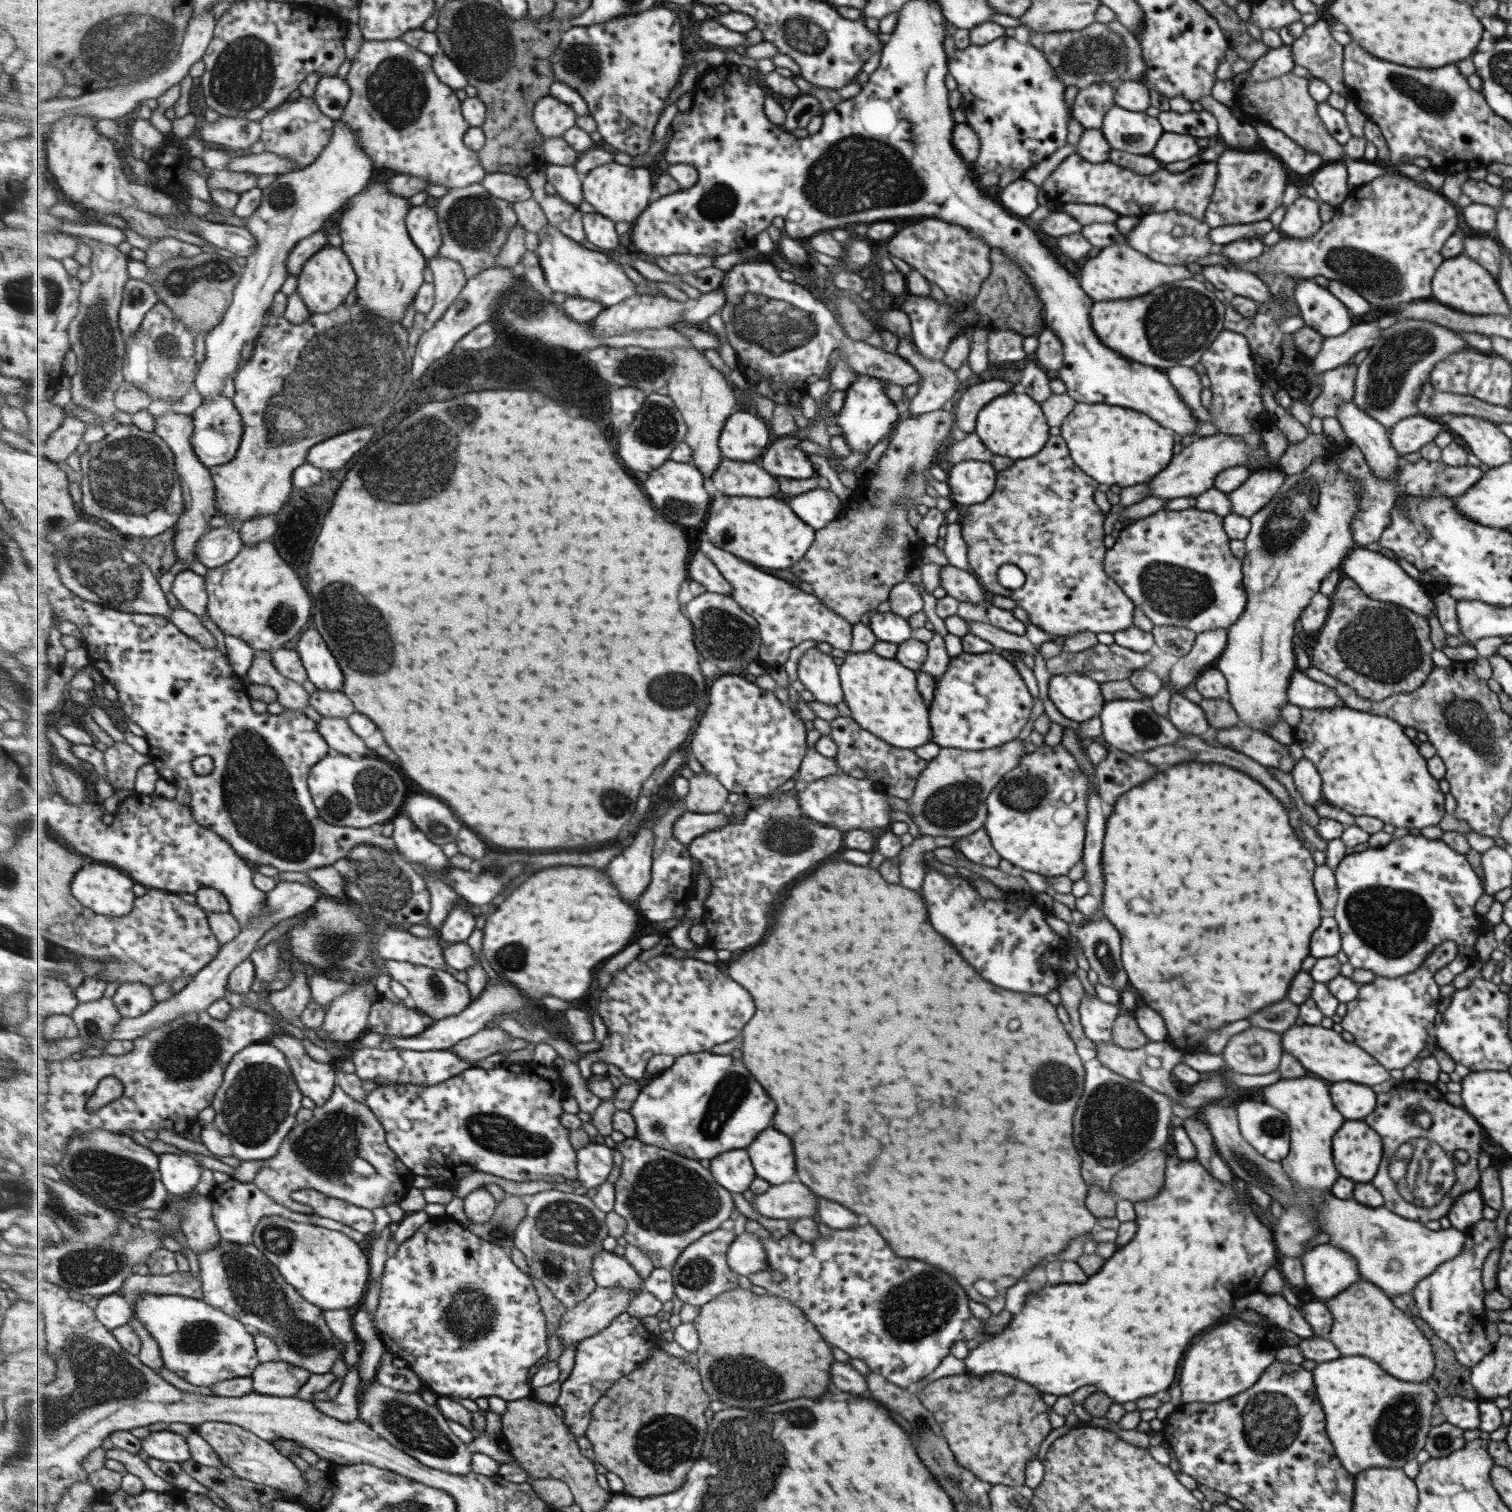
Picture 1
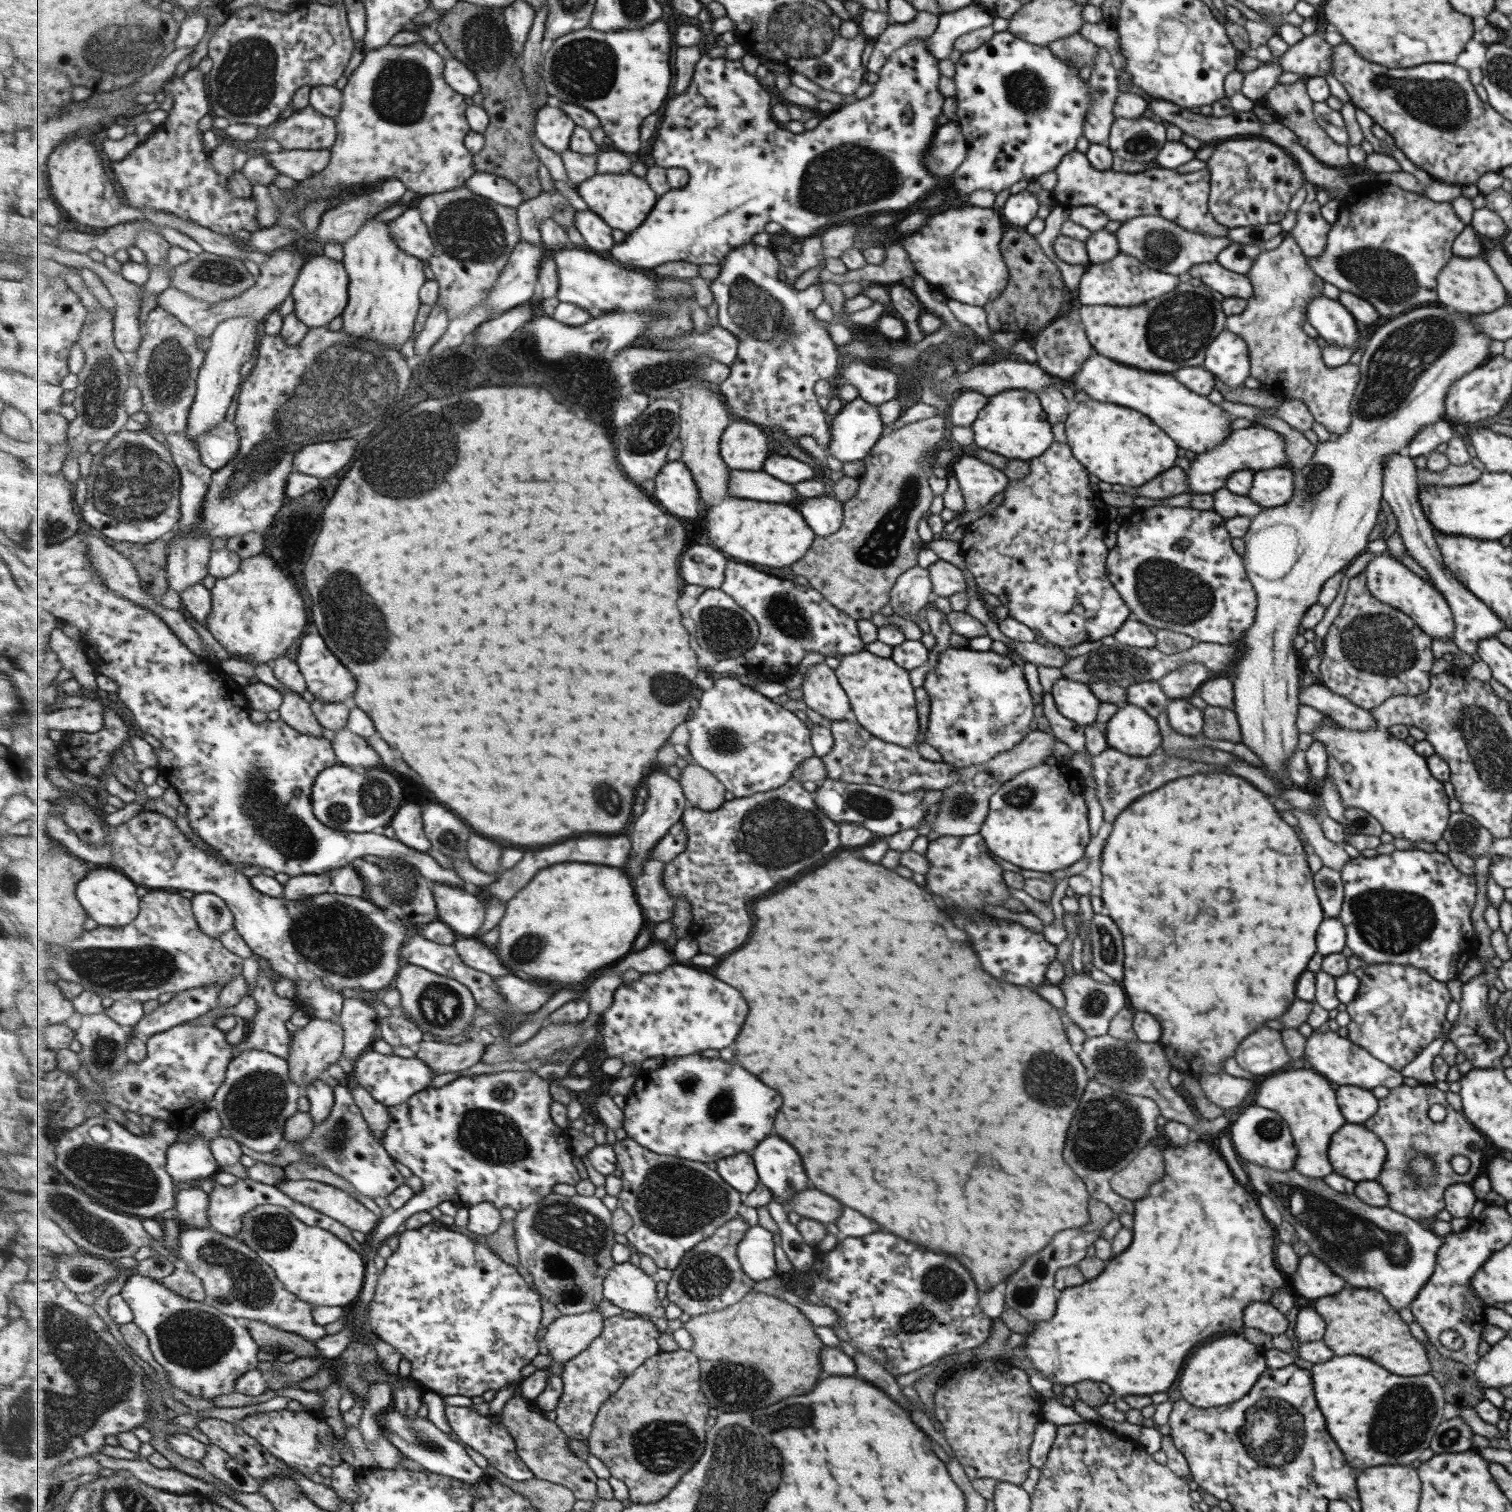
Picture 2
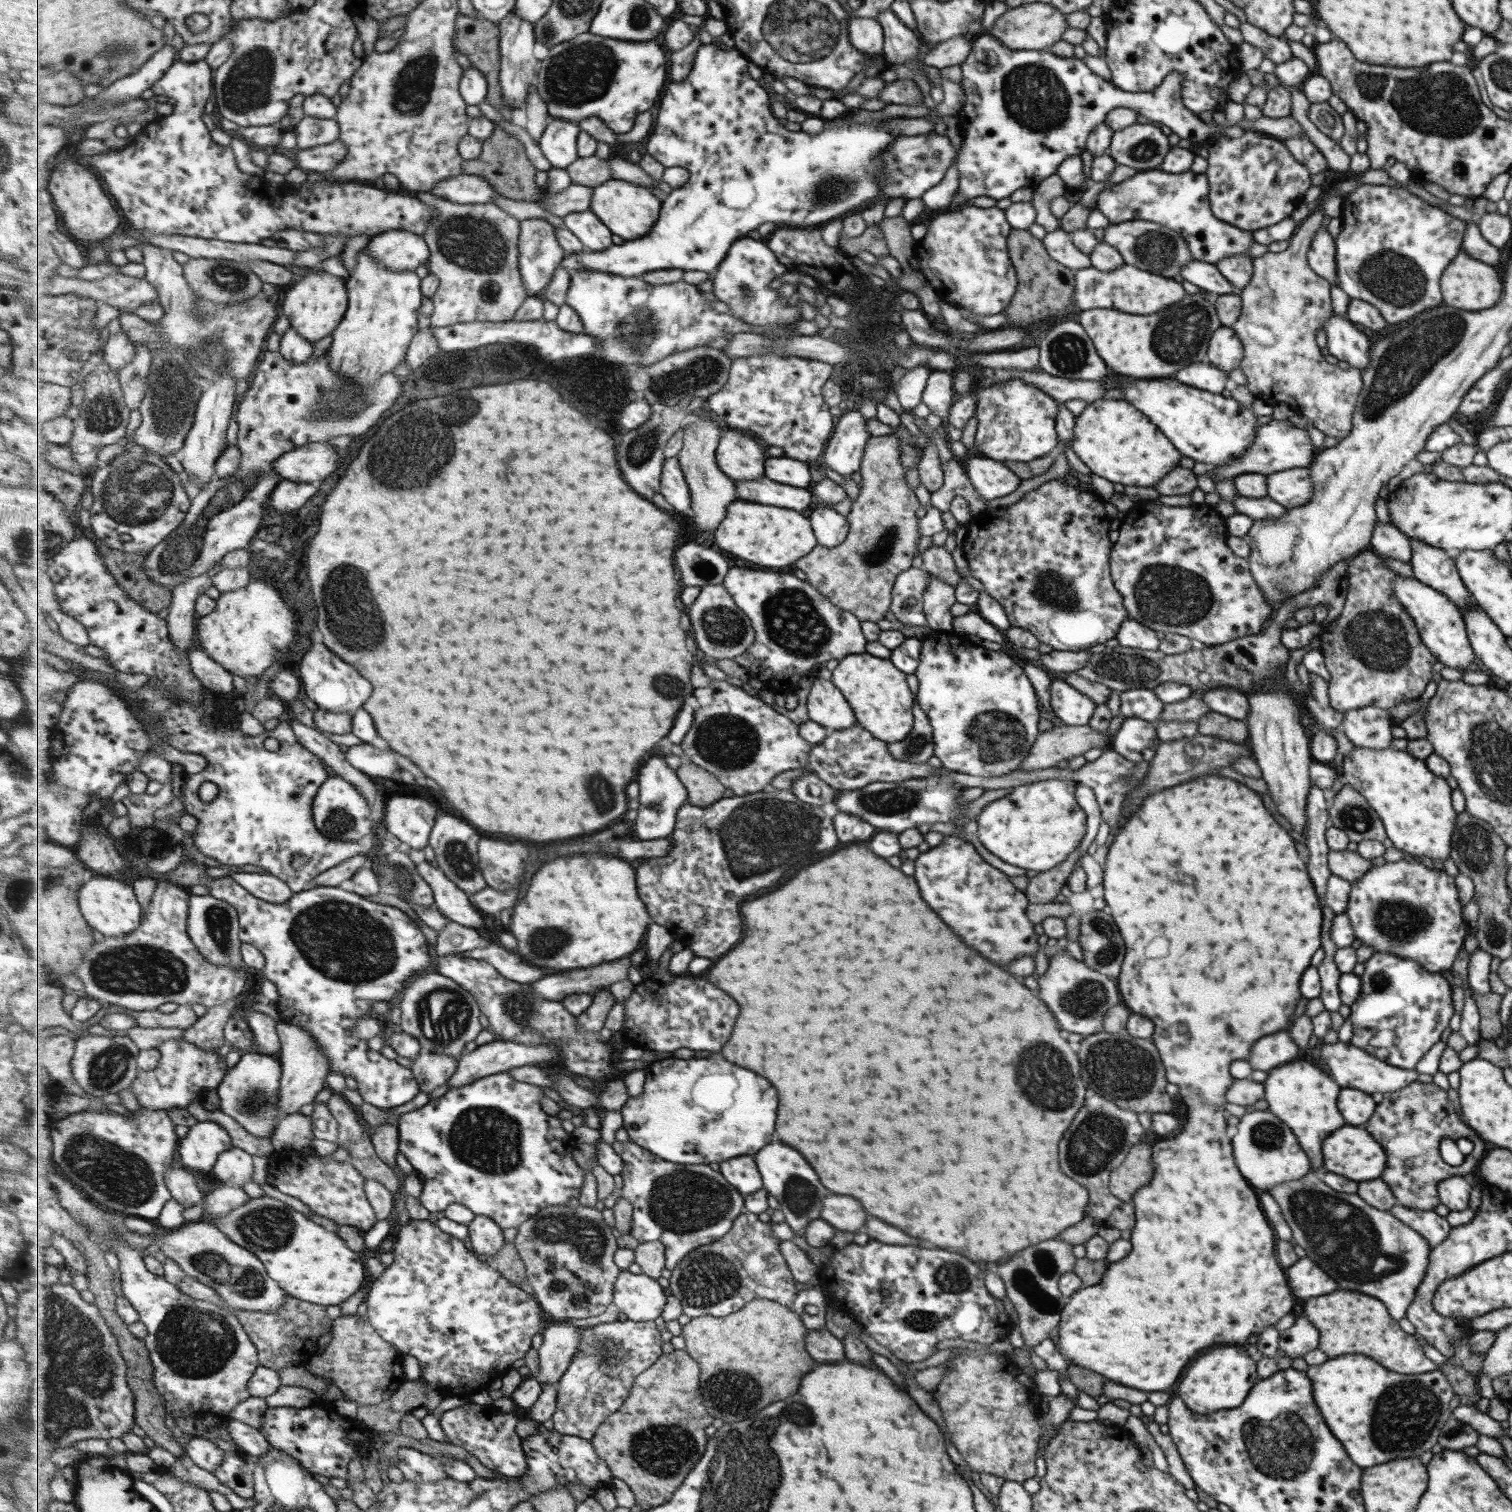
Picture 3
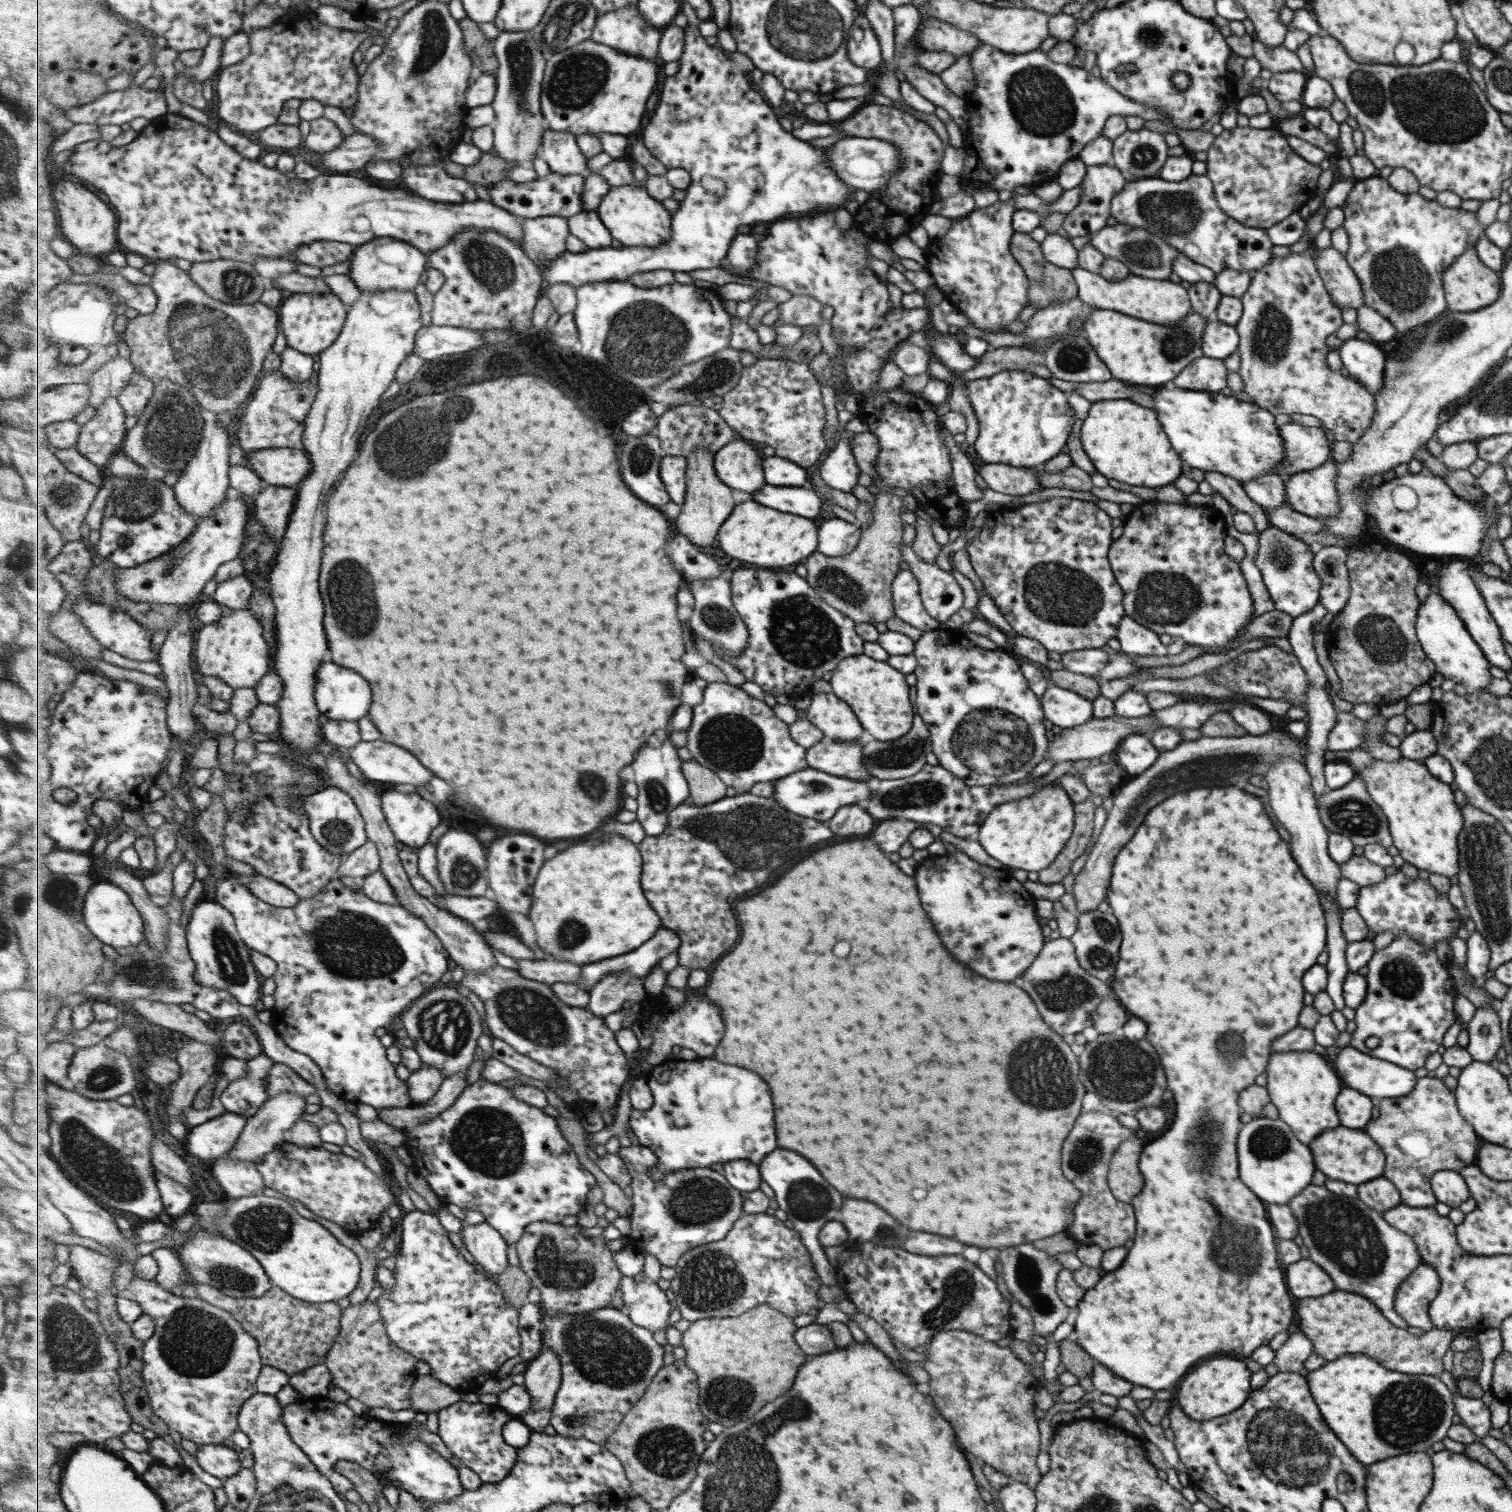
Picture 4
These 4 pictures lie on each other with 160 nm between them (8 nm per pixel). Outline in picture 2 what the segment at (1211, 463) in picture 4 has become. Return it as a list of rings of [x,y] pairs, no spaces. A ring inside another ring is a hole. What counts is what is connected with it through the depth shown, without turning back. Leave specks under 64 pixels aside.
[[[1095,352],[1087,356],[1080,369],[1071,377],[1075,390],[1085,392],[1093,400],[1111,402],[1125,408],[1133,408],[1151,418],[1157,428],[1183,450],[1201,454],[1215,448],[1232,431],[1229,423],[1233,419],[1219,405],[1211,403],[1206,396],[1199,396],[1185,388],[1170,373],[1155,373],[1131,366],[1121,366]]]

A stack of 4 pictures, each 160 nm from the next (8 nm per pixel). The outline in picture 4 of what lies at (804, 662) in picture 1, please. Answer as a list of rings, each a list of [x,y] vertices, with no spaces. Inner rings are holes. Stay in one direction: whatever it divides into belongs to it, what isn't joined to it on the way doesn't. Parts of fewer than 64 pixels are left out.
[[[833,693],[810,695],[806,718],[822,732],[824,739],[850,742],[858,740],[862,731],[849,706]]]

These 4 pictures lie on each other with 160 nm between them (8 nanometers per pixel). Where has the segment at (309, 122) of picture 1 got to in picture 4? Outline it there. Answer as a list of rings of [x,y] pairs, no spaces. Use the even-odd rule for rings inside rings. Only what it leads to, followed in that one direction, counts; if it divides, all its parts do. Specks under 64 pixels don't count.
[[[321,117],[310,122],[310,132],[306,136],[305,146],[318,153],[331,152],[343,144],[344,138],[335,122]]]

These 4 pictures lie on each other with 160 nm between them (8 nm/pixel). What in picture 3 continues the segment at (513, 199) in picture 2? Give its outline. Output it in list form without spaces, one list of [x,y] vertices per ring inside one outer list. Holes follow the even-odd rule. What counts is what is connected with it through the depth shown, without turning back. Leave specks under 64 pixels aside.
[[[461,174],[437,183],[431,190],[435,196],[457,204],[488,204],[493,198],[502,195],[482,176]]]

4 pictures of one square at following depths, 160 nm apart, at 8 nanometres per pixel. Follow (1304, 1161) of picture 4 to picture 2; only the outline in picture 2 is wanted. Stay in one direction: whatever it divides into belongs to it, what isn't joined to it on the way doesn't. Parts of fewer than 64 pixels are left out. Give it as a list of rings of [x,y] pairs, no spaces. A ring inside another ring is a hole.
[[[1259,1105],[1247,1106],[1230,1122],[1226,1130],[1232,1148],[1238,1159],[1271,1170],[1283,1171],[1293,1169],[1296,1148],[1293,1144],[1289,1127],[1276,1113]]]

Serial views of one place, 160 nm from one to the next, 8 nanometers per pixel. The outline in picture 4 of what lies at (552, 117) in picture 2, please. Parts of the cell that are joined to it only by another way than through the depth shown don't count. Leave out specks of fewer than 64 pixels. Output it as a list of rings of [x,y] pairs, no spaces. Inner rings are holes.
[[[547,129],[538,156],[557,174],[581,175],[588,168],[588,158],[571,132]]]

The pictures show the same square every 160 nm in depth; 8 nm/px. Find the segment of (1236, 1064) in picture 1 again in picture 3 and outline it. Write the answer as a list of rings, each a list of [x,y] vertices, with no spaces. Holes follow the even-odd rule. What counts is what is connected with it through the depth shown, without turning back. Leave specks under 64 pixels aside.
[[[1277,1031],[1258,1038],[1251,1045],[1247,1062],[1252,1070],[1267,1072],[1274,1066],[1293,1060],[1297,1056],[1297,1049],[1288,1031]]]

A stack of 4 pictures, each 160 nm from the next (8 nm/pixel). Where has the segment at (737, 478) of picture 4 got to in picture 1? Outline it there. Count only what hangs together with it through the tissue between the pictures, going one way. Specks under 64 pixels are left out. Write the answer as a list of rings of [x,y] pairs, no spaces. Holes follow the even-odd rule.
[[[735,411],[723,429],[720,447],[731,460],[753,462],[763,456],[769,442],[771,430],[767,422],[747,411]]]

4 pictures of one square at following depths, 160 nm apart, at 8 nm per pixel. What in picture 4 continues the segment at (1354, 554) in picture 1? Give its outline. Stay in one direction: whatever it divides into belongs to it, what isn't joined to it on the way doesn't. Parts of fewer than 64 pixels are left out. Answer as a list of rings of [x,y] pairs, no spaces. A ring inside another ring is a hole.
[[[1434,589],[1427,598],[1420,602],[1417,609],[1414,629],[1418,643],[1427,658],[1434,664],[1434,670],[1441,674],[1444,680],[1452,680],[1453,683],[1461,684],[1467,693],[1486,690],[1489,685],[1491,674],[1487,671],[1490,664],[1481,652],[1480,646],[1471,638],[1466,631],[1463,621],[1455,614],[1450,604],[1443,600]]]

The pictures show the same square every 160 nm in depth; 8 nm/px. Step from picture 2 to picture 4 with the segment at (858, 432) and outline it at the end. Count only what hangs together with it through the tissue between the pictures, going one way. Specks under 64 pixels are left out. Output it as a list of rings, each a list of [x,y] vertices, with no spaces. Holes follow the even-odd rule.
[[[843,430],[841,434],[835,447],[820,461],[818,473],[827,487],[841,493],[851,493],[853,487],[857,485],[859,473],[855,456],[849,445],[853,433]]]

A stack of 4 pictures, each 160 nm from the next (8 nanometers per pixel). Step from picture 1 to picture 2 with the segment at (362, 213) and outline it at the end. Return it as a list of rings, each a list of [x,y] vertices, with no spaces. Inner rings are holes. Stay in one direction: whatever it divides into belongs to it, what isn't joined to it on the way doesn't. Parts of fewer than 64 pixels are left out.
[[[369,219],[359,233],[343,246],[343,263],[350,274],[350,302],[342,314],[348,334],[373,339],[385,347],[401,348],[414,337],[414,328],[422,300],[420,291],[427,282],[425,264],[395,243],[391,222]]]

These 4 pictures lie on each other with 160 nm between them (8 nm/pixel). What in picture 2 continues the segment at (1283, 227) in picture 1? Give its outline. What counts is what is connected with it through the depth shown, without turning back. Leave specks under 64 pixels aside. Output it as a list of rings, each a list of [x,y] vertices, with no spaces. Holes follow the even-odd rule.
[[[1310,182],[1302,187],[1306,190],[1306,197],[1301,207],[1296,210],[1296,223],[1287,233],[1297,244],[1303,257],[1315,259],[1323,253],[1329,224],[1320,216],[1319,203],[1315,201],[1317,188]]]

